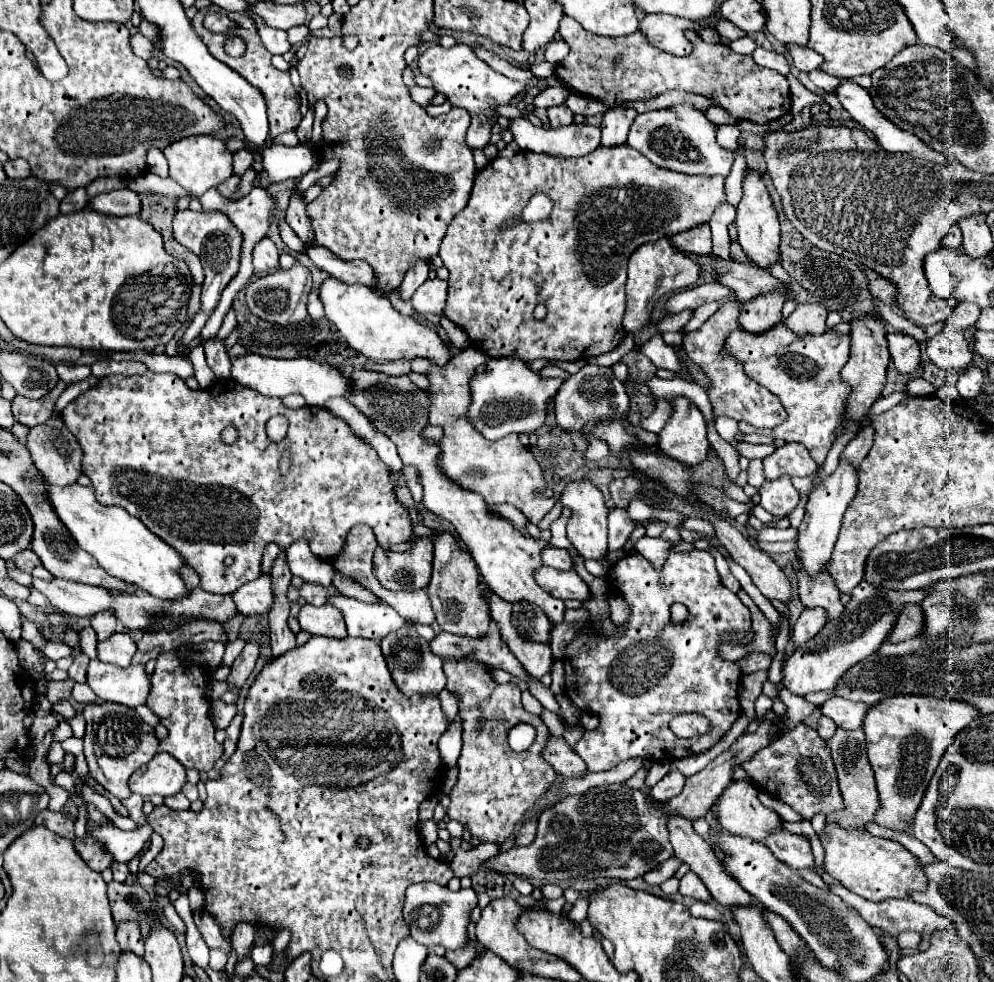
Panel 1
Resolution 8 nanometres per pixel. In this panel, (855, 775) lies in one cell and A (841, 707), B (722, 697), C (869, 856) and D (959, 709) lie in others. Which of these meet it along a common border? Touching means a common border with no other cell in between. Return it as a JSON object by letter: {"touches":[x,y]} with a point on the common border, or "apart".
{"A":{"touches":[848,729]},"B":"apart","C":{"touches":[844,826]},"D":{"touches":[872,771]}}

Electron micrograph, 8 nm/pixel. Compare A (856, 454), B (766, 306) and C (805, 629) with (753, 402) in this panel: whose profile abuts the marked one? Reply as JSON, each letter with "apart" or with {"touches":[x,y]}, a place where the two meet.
{"A":"apart","B":{"touches":[738,314]},"C":"apart"}

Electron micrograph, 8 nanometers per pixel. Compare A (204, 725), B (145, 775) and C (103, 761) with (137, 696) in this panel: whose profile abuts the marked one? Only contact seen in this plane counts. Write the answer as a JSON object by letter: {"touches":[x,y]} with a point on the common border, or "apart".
{"A":{"touches":[149,690]},"B":"apart","C":{"touches":[119,704]}}

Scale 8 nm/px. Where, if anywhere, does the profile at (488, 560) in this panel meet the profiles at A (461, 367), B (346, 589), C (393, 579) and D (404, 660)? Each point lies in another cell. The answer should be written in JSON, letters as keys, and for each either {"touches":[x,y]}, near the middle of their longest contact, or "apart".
{"A":{"touches":[455,481]},"B":"apart","C":"apart","D":"apart"}

